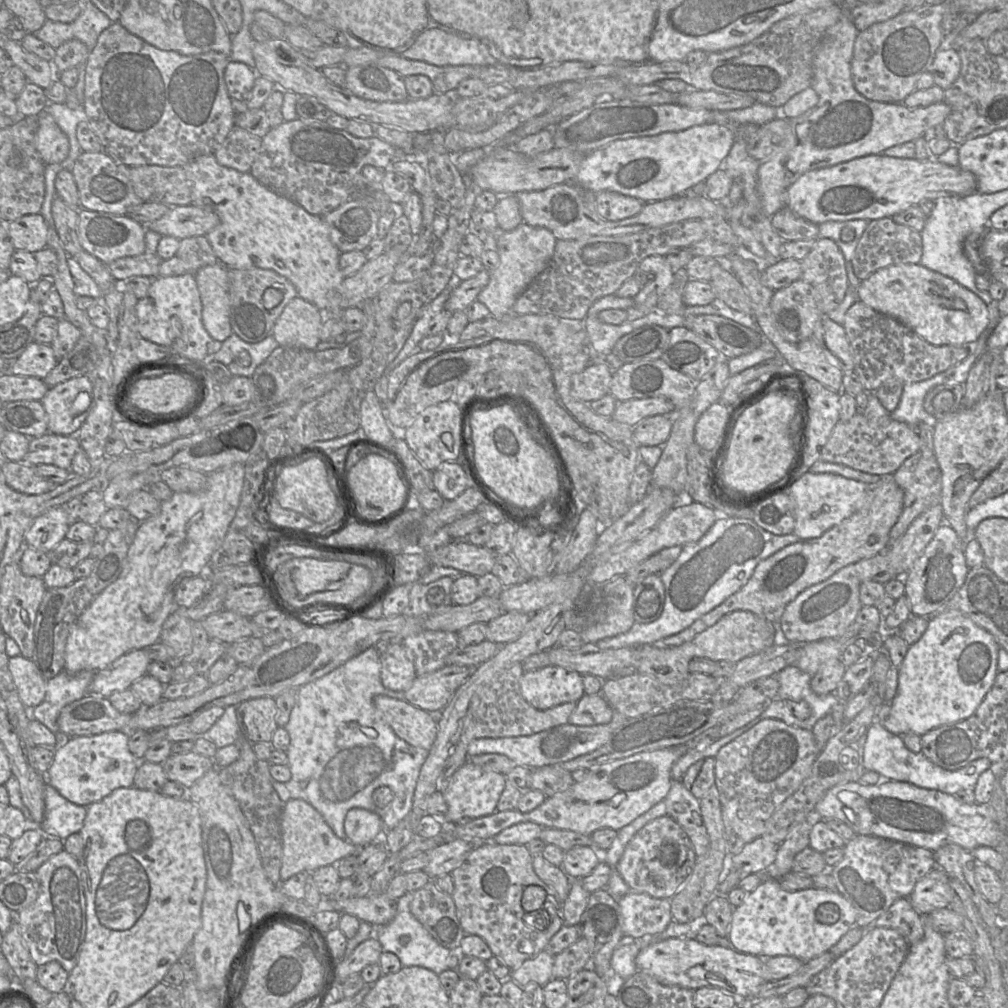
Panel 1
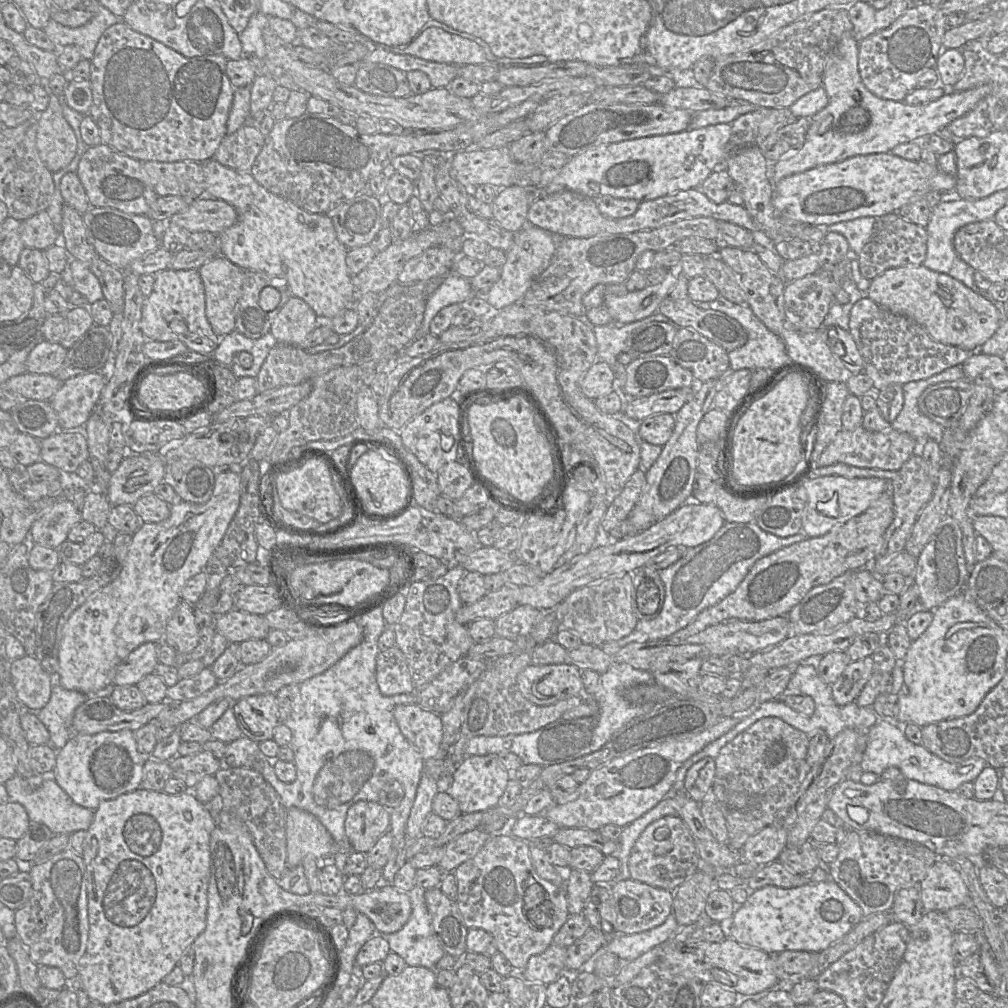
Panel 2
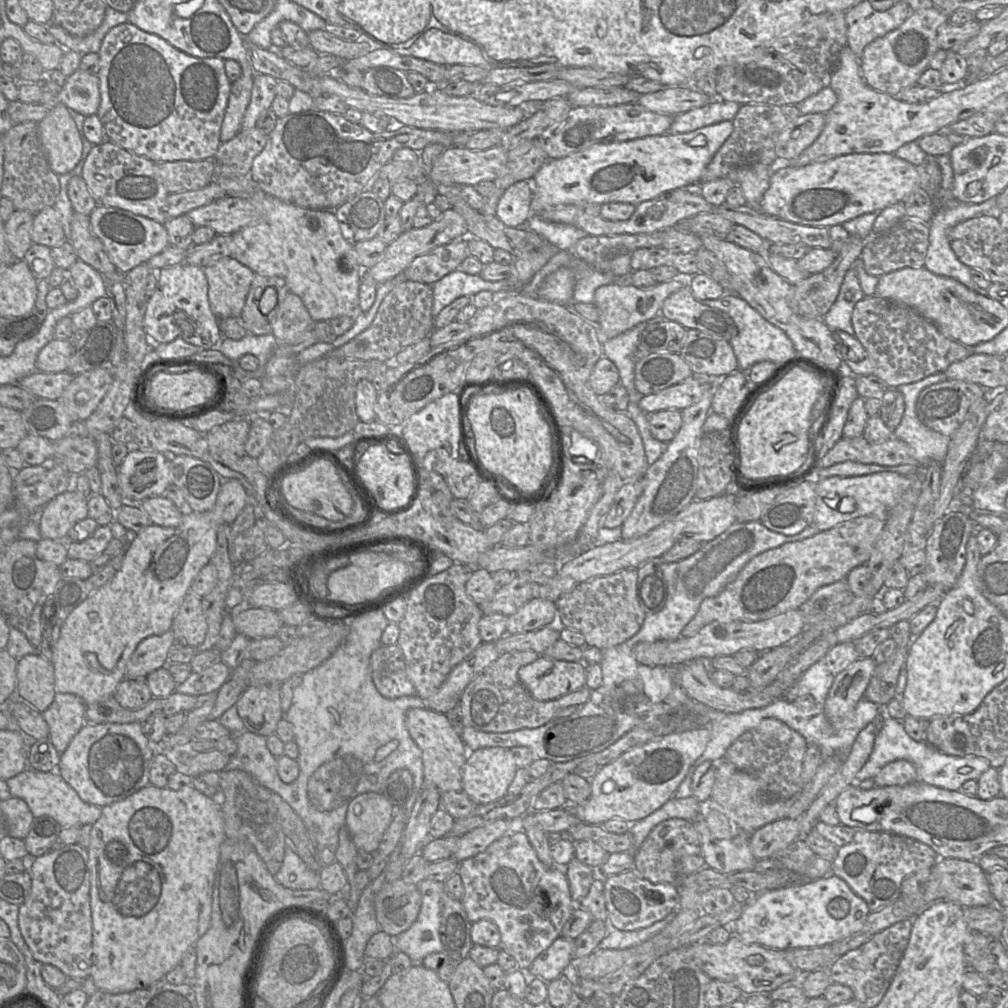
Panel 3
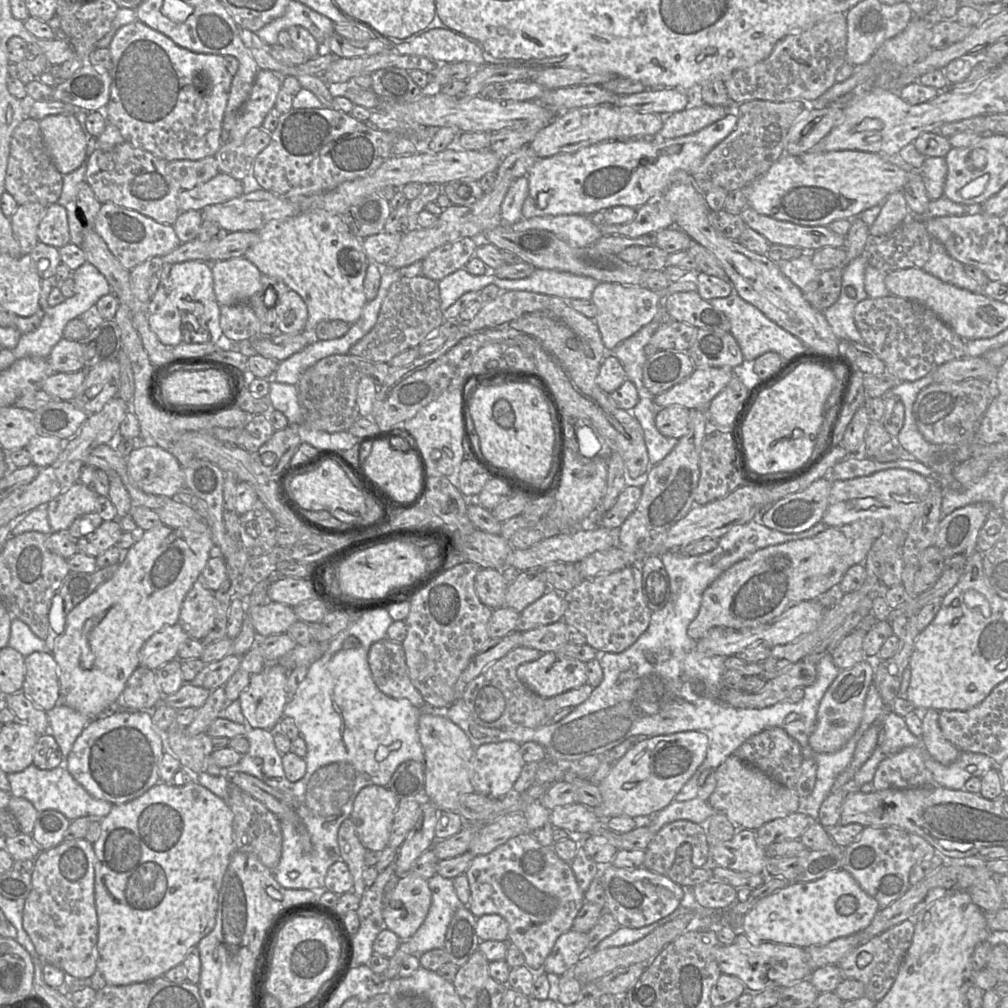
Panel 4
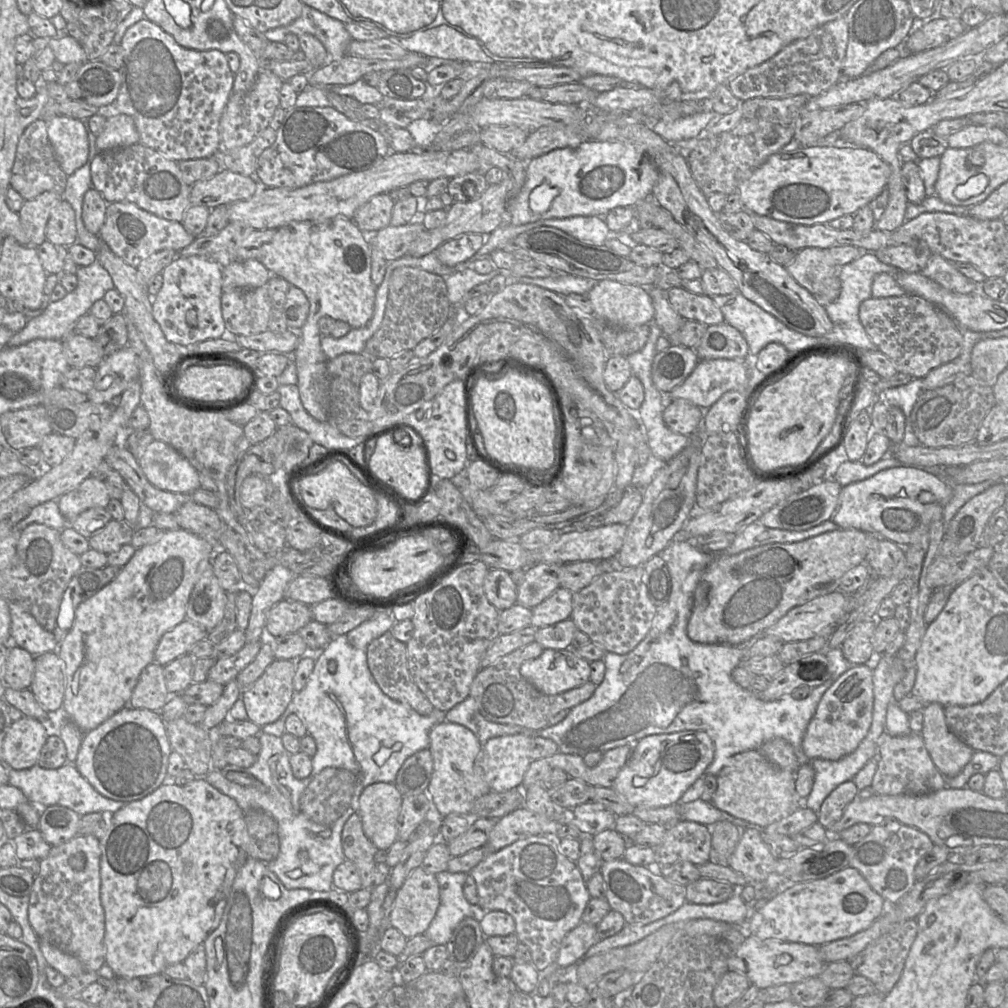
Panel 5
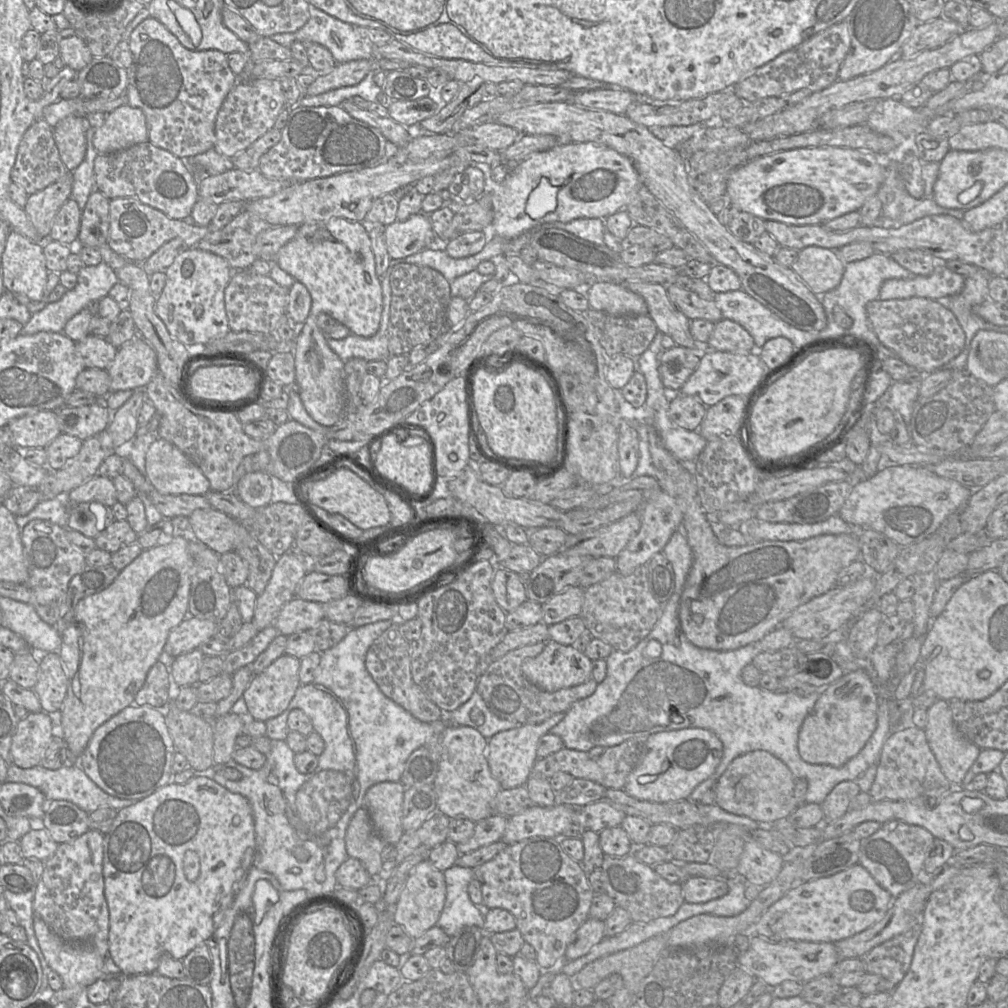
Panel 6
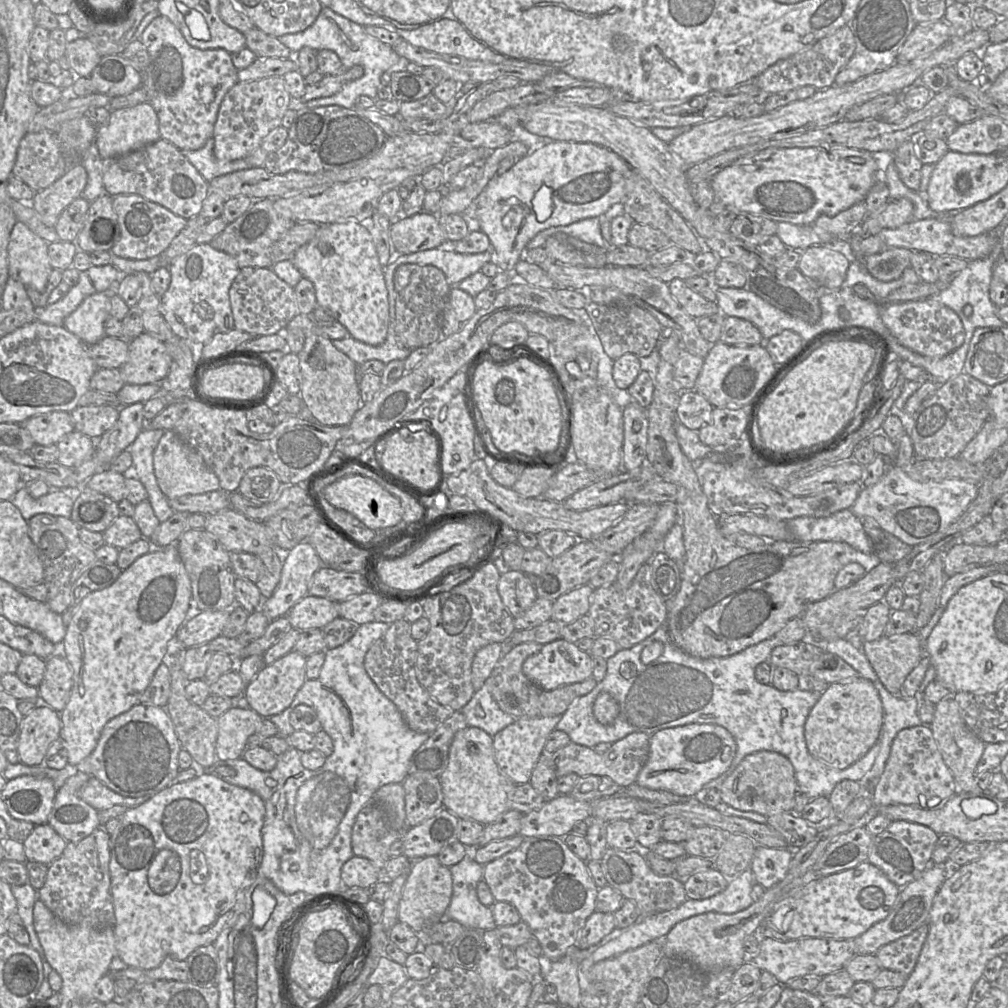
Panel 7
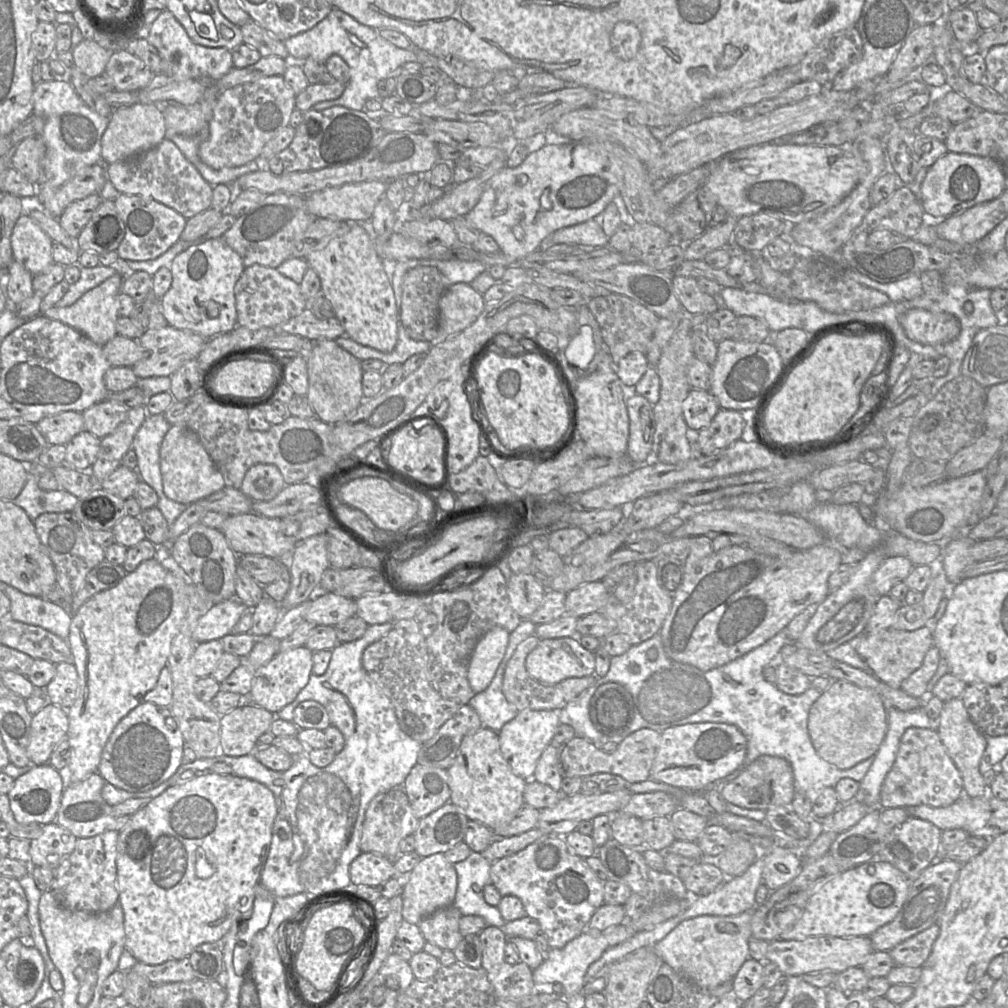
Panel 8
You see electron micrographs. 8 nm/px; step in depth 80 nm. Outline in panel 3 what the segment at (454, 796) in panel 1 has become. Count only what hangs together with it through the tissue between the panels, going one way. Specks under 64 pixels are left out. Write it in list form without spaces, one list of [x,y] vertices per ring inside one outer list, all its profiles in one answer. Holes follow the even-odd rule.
[[[510,749],[469,751],[462,769],[462,790],[477,805],[489,804],[506,795],[517,769]]]

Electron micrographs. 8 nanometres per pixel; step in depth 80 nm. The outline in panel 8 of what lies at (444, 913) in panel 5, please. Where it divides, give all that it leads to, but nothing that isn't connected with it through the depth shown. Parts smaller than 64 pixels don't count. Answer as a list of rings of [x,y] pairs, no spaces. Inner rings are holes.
[[[471,852],[464,861],[453,864],[457,874],[457,890],[453,906],[462,916],[480,916],[488,926],[502,928],[506,921],[499,909],[487,904],[483,896],[484,886],[491,884],[491,864],[479,852]]]

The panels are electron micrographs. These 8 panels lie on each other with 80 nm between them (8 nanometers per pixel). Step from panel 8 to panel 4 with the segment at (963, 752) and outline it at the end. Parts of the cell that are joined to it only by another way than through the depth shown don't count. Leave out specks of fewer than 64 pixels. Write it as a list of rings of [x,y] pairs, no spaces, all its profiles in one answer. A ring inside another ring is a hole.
[[[935,709],[921,711],[921,739],[929,755],[943,765],[949,765],[957,760],[961,751],[948,741],[939,726],[939,713]]]

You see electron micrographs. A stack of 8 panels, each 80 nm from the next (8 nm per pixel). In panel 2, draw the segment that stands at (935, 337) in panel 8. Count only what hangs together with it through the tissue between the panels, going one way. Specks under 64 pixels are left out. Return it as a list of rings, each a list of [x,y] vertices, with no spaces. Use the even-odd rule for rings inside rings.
[[[867,296],[853,305],[849,332],[863,358],[864,372],[873,380],[875,391],[890,384],[926,379],[961,365],[972,355],[972,351],[935,341],[913,320],[886,310]]]

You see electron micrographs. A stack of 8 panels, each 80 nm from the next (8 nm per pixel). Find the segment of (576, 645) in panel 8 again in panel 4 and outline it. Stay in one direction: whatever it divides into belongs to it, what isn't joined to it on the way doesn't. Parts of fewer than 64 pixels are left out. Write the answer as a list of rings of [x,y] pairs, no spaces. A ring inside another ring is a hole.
[[[546,652],[535,661],[517,668],[518,678],[533,692],[543,698],[551,698],[588,683],[586,663]]]

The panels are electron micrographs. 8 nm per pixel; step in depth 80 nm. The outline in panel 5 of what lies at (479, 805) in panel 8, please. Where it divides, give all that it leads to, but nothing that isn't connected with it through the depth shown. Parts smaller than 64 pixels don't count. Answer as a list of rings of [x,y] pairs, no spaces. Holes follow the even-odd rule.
[[[444,721],[431,729],[429,741],[428,748],[433,758],[433,773],[425,792],[432,799],[433,811],[441,817],[449,814],[470,815],[475,800],[491,791],[479,766],[479,756],[483,745],[468,728],[448,721]]]

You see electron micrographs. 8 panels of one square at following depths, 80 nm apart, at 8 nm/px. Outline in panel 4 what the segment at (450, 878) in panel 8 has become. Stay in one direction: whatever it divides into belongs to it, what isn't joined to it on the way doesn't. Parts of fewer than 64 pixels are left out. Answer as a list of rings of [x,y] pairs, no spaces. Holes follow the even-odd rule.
[[[407,873],[384,897],[382,916],[385,926],[401,941],[408,940],[424,922],[430,905],[431,890],[427,880]]]

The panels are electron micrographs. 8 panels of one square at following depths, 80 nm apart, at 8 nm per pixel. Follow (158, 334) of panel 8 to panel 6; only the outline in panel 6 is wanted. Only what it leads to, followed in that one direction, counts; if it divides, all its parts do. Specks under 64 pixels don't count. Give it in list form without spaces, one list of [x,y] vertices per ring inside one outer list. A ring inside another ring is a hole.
[[[140,336],[118,348],[113,362],[106,369],[110,379],[110,392],[144,390],[158,372],[154,349]]]

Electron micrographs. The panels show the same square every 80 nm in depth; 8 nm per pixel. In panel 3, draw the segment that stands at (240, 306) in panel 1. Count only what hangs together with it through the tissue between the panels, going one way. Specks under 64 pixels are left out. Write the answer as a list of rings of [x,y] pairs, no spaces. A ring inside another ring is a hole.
[[[254,273],[253,281],[240,315],[248,334],[265,335],[272,333],[276,311],[278,311],[279,305],[283,302],[288,292],[289,290],[283,278],[277,276],[266,277]],[[268,286],[276,289],[278,294],[277,304],[268,314],[263,314],[259,309],[259,301]]]

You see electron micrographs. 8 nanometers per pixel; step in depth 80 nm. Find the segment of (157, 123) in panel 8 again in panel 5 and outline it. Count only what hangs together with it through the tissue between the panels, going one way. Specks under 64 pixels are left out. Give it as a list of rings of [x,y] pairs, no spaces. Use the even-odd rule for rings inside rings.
[[[109,114],[103,130],[96,136],[97,153],[139,143],[139,133],[132,117]]]

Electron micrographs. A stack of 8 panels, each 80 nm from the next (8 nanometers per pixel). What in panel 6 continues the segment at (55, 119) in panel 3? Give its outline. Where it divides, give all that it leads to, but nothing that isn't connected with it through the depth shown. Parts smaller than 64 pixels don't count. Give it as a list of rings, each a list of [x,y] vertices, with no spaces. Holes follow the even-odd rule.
[[[72,115],[53,127],[60,158],[68,171],[75,170],[84,160],[87,150],[86,116]]]

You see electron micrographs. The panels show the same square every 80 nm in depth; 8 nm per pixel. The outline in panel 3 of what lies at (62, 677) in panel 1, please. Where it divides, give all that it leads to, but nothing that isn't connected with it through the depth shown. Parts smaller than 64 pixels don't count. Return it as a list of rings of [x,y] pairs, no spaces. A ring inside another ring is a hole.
[[[56,693],[52,704],[42,713],[49,727],[48,738],[59,755],[85,725],[85,709],[82,698],[70,693]]]

